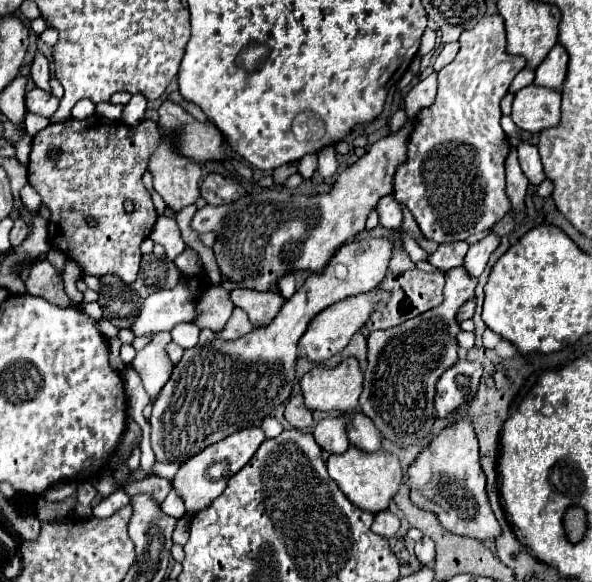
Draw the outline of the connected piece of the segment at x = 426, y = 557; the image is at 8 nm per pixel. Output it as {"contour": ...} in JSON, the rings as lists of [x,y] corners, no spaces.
{"contour":[[[421,538],[419,542],[415,542],[415,556],[417,560],[427,566],[435,560],[435,544],[431,538]]]}

